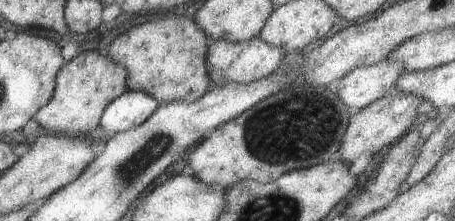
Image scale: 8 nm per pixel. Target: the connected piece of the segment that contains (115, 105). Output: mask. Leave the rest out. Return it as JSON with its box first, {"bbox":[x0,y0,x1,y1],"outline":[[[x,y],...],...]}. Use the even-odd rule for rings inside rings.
{"bbox":[99,90,159,136],"outline":[[[125,90],[104,107],[99,128],[106,136],[127,131],[142,124],[159,106],[159,102],[145,92]]]}

